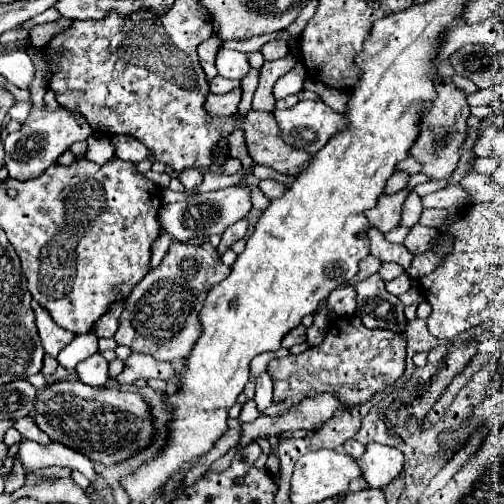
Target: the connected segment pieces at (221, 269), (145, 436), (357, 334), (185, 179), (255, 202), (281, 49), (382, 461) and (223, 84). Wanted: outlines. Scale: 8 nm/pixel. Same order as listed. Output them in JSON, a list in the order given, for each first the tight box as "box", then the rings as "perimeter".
[{"box":[114,242,230,362],"perimeter":[[[210,242],[172,244],[162,264],[148,272],[128,298],[124,298],[124,312],[114,340],[128,346],[132,352],[146,352],[156,360],[174,362],[186,358],[202,332],[198,314],[204,306],[206,292],[220,284],[228,274],[230,268],[222,264]]]},{"box":[36,380,154,466],"perimeter":[[[80,380],[54,382],[36,394],[36,424],[54,442],[60,442],[104,466],[124,462],[144,450],[154,438],[154,418],[150,406],[138,392],[118,388],[92,388]]]},{"box":[264,316,406,416],"perimeter":[[[342,316],[330,322],[322,344],[294,356],[270,360],[266,372],[274,382],[272,406],[264,410],[268,416],[278,416],[292,404],[312,398],[322,392],[334,394],[344,406],[364,404],[376,392],[394,384],[404,372],[406,340],[390,330],[368,330],[358,316]]]},{"box":[178,170,202,190],"perimeter":[[[184,170],[184,172],[178,174],[178,178],[180,178],[180,182],[182,182],[188,190],[192,190],[192,188],[196,188],[196,186],[202,184],[202,172],[200,172],[200,170]]]},{"box":[240,178,270,211],"perimeter":[[[244,178],[240,185],[248,187],[251,190],[251,201],[253,207],[264,211],[270,204],[270,200],[265,197],[263,192],[256,186],[249,185],[247,182],[247,178]]]},{"box":[260,40,290,60],"perimeter":[[[272,40],[272,42],[266,42],[260,52],[264,54],[266,60],[278,60],[278,58],[288,56],[290,48],[288,48],[288,44],[284,40]]]},{"box":[356,442,404,488],"perimeter":[[[370,442],[356,464],[360,466],[362,476],[370,488],[382,488],[402,472],[404,454],[398,448]]]},{"box":[210,76,240,94],"perimeter":[[[216,76],[216,78],[210,82],[210,92],[224,94],[224,92],[230,92],[234,86],[240,86],[240,82],[228,80],[228,78],[222,78],[222,76]]]}]

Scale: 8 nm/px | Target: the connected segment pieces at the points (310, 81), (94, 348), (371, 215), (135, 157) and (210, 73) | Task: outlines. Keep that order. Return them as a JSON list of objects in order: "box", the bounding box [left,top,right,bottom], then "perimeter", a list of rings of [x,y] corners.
[{"box":[304,78,348,112],"perimeter":[[[306,78],[304,80],[304,88],[306,90],[312,90],[320,96],[320,100],[326,104],[326,106],[332,106],[334,112],[346,112],[346,100],[348,96],[344,94],[344,90],[336,90],[336,88],[330,88],[326,84],[322,84],[320,80],[314,80],[314,78]]]},{"box":[56,332,98,368],"perimeter":[[[94,332],[88,334],[78,334],[58,356],[56,360],[60,362],[62,368],[76,368],[78,362],[82,362],[86,356],[92,356],[98,352],[98,338]]]},{"box":[366,188,410,232],"perimeter":[[[408,188],[396,192],[396,194],[382,194],[378,198],[376,208],[366,212],[366,218],[370,220],[370,226],[376,226],[380,232],[390,232],[400,222],[400,212],[406,196],[410,194]]]},{"box":[110,136,152,162],"perimeter":[[[114,136],[110,138],[114,148],[116,148],[116,156],[128,162],[142,162],[142,160],[152,160],[152,152],[148,152],[148,148],[144,148],[144,144],[140,144],[138,140],[134,140],[132,136]]]},{"box":[198,36,222,80],"perimeter":[[[212,36],[212,38],[208,38],[208,42],[202,42],[202,44],[198,46],[200,64],[202,64],[208,80],[212,80],[212,78],[218,74],[214,62],[216,62],[216,52],[220,50],[220,46],[222,46],[222,40],[220,40],[218,36]]]}]

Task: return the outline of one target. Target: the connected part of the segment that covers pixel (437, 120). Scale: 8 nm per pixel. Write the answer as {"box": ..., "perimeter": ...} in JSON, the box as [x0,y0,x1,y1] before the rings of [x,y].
{"box":[410,76,470,180],"perimeter":[[[436,76],[434,84],[438,98],[436,102],[432,102],[428,112],[422,114],[420,136],[410,150],[410,156],[414,156],[422,164],[422,172],[426,176],[430,176],[432,180],[444,180],[454,172],[458,164],[458,148],[466,138],[466,120],[470,116],[470,106],[466,102],[466,94],[450,78]]]}

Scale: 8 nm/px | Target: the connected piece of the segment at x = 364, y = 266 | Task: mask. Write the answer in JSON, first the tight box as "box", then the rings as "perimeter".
{"box":[350,254,380,284],"perimeter":[[[368,254],[368,256],[360,262],[360,270],[358,270],[358,274],[356,274],[356,280],[352,280],[350,284],[356,284],[356,282],[372,276],[374,272],[378,272],[378,268],[380,268],[380,266],[378,266],[378,258],[372,256],[372,254]]]}

